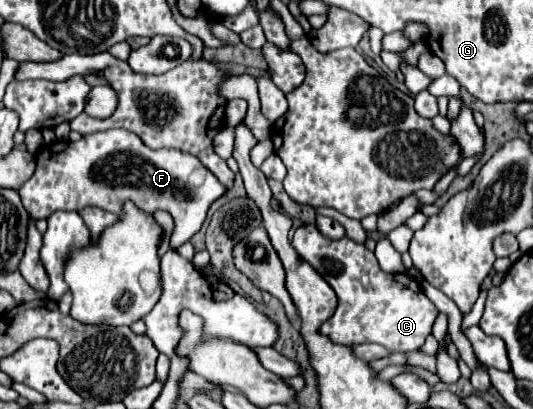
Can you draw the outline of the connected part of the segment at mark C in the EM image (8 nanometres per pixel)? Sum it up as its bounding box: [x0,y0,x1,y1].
[291,224,439,352]

